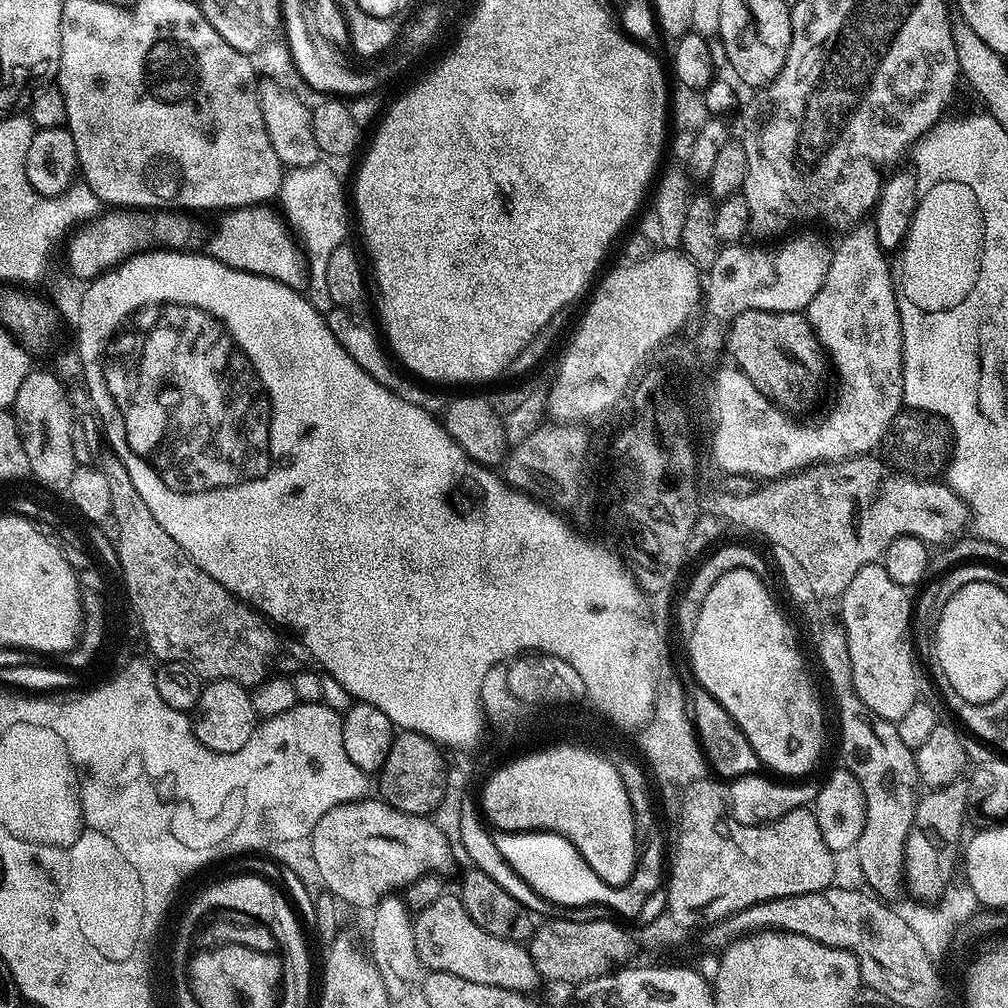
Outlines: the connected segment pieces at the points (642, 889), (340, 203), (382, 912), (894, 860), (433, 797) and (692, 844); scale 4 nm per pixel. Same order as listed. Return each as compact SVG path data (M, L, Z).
M497 831L494 839L498 846L498 854L502 854L502 858L506 858L508 865L510 865L535 892L542 894L542 898L546 898L550 902L566 904L569 908L573 908L579 904L604 904L607 908L612 909L613 913L620 915L621 912L624 916L636 916L647 906L648 899L650 899L659 888L661 891L662 881L666 876L666 856L664 860L664 848L659 844L659 839L656 838L648 841L643 851L639 853L634 874L621 888L613 888L612 885L606 883L602 878L598 878L598 874L594 874L594 870L586 862L586 858L582 858L582 854L578 854L576 847L566 838L562 838L553 832Z
M319 162L306 166L308 172L304 172L304 180L288 180L288 184L282 182L278 197L278 204L284 207L283 219L294 233L302 249L302 256L307 261L310 299L321 314L328 313L334 307L330 290L326 290L326 266L334 250L338 250L338 246L349 239L348 212L350 216L349 201L348 204L344 201L344 188L335 170L324 164Z
M400 894L381 896L375 908L371 909L372 929L368 932L367 947L382 982L386 985L388 999L393 1001L405 994L417 991L422 984L422 965L418 950L414 946L413 913L405 904L405 897Z
M839 627L826 629L817 647L823 652L824 664L827 664L828 672L835 681L836 692L843 705L844 721L838 736L840 752L844 755L842 764L854 774L854 778L858 778L866 798L866 826L862 826L862 834L858 834L856 843L864 883L879 899L892 902L906 888L904 855L916 813L916 788L921 787L916 754L906 746L906 742L902 742L902 738L898 738L895 723L871 712L853 690L850 646L843 631Z
M397 731L392 737L390 754L386 754L386 762L378 773L379 799L407 816L431 817L442 802L447 785L446 757L443 754L441 745L428 736L420 732Z
M716 778L694 781L683 790L682 797L684 801L680 804L680 837L676 840L676 857L673 860L671 857L670 875L666 880L666 912L676 919L681 929L696 928L699 924L718 924L727 916L770 898L810 894L833 887L835 852L830 850L830 846L826 846L822 830L818 830L815 811L803 807L794 809L772 823L740 825L729 811L725 785Z

